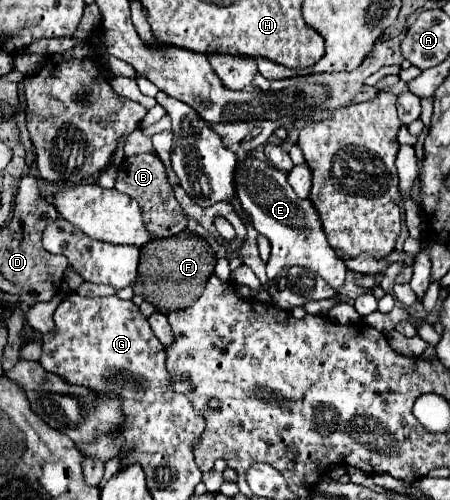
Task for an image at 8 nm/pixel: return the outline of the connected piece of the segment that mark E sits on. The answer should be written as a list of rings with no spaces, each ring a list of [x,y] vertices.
[[[242,160],[238,164],[238,174],[234,174],[234,190],[238,190],[236,198],[240,200],[240,206],[250,224],[272,244],[272,256],[266,264],[268,280],[272,280],[282,268],[302,266],[320,274],[334,290],[342,286],[346,264],[330,248],[320,226],[320,218],[310,200],[302,200],[294,194],[292,186],[286,180],[286,172],[260,160]]]

